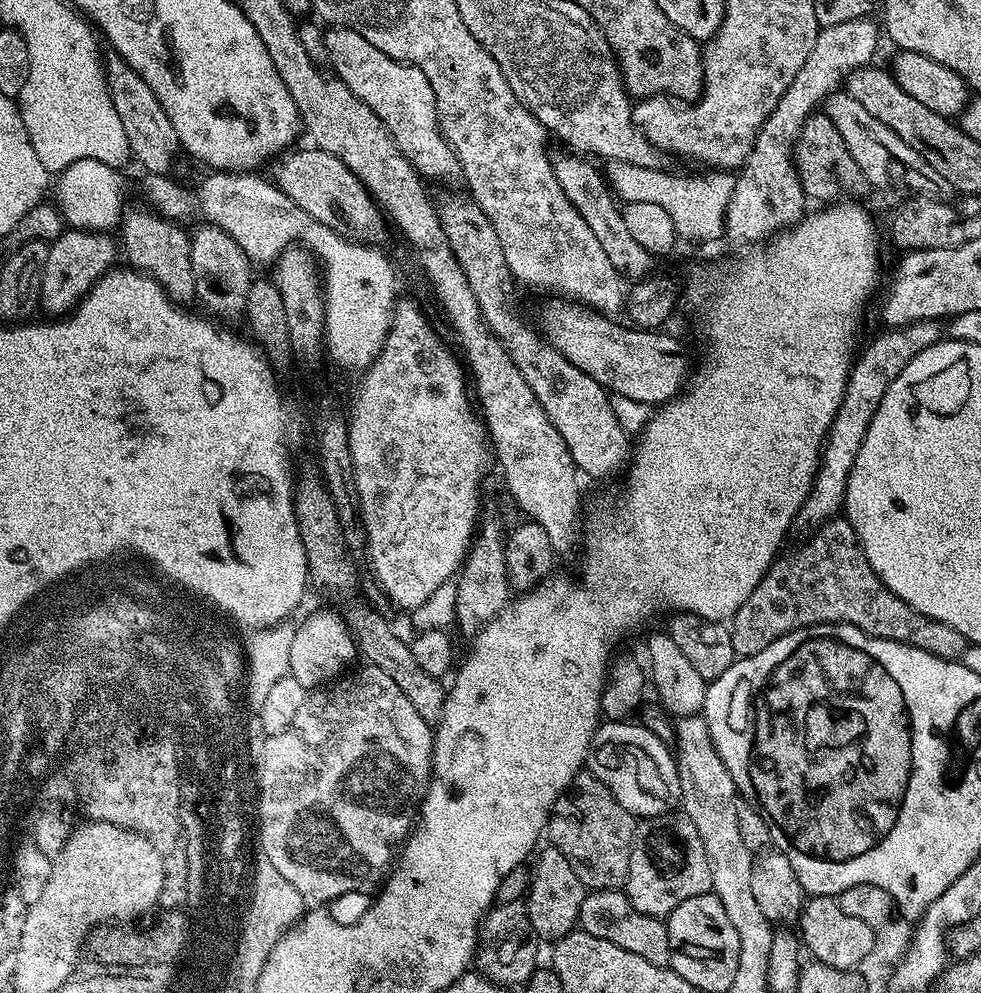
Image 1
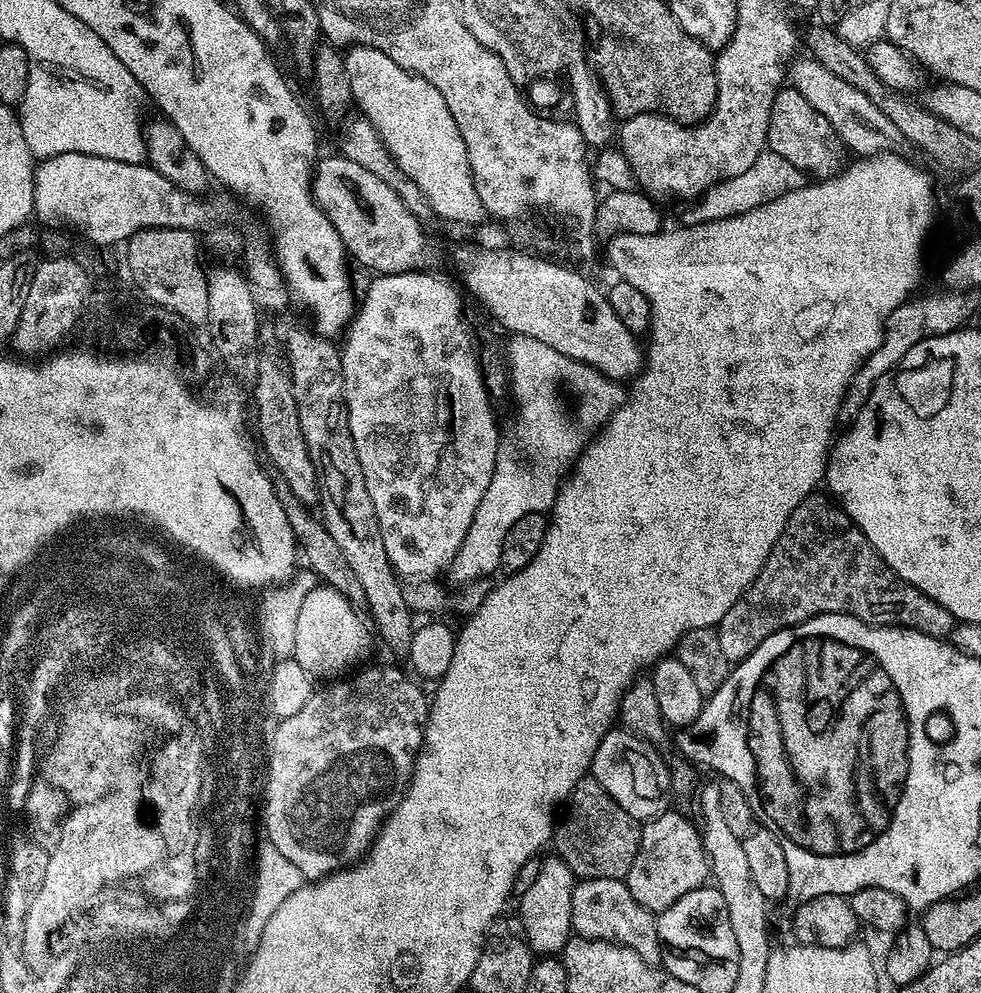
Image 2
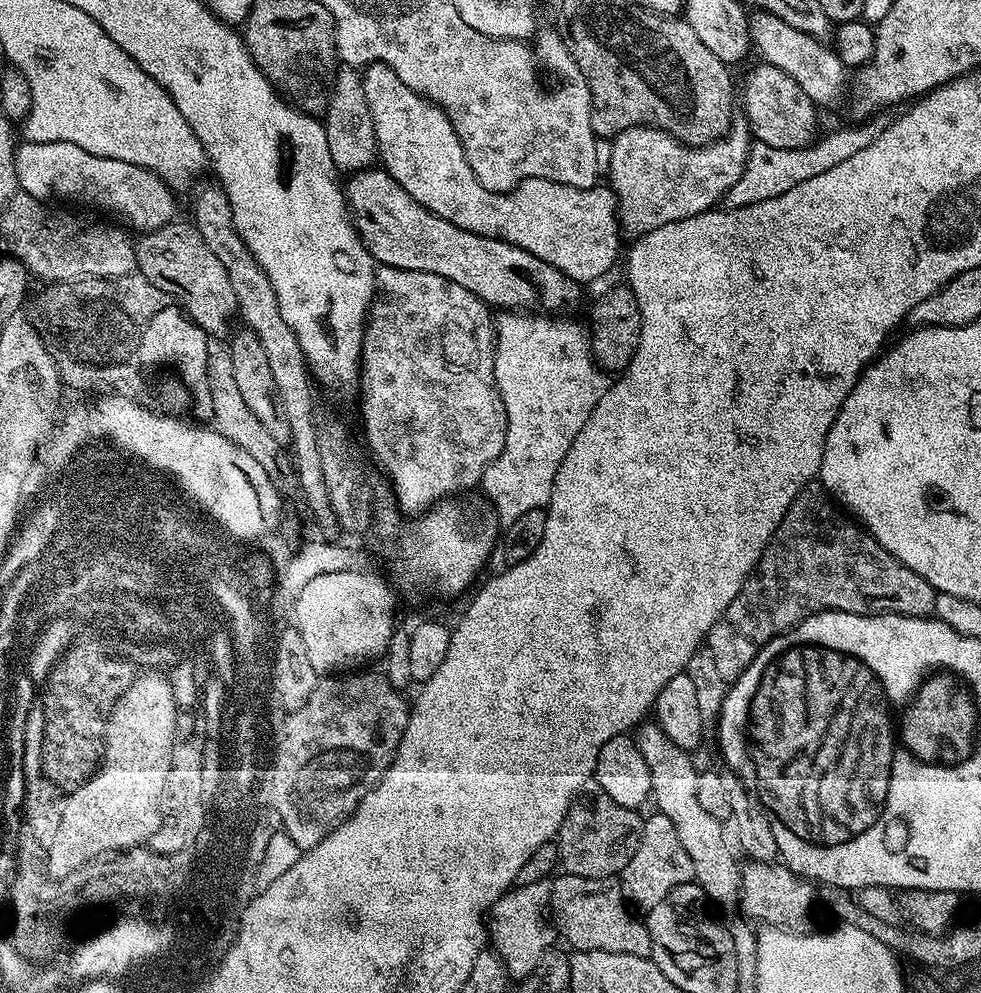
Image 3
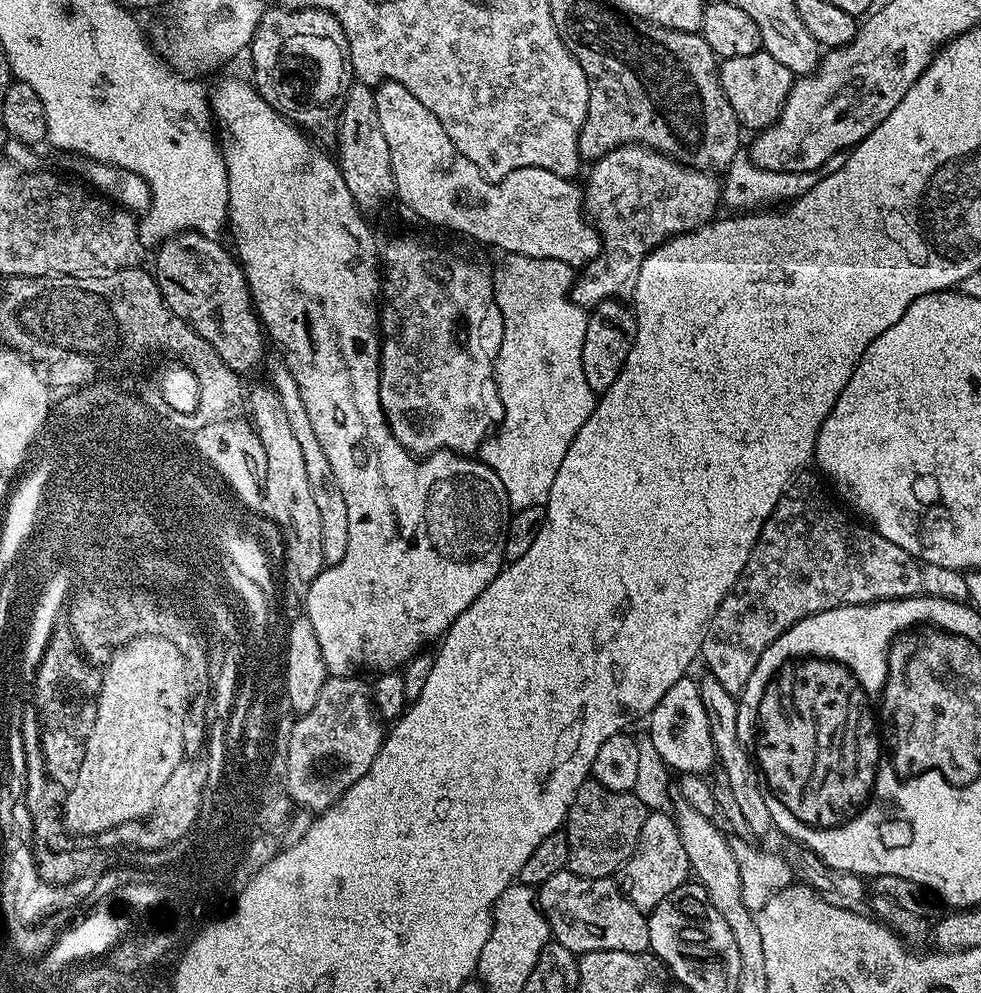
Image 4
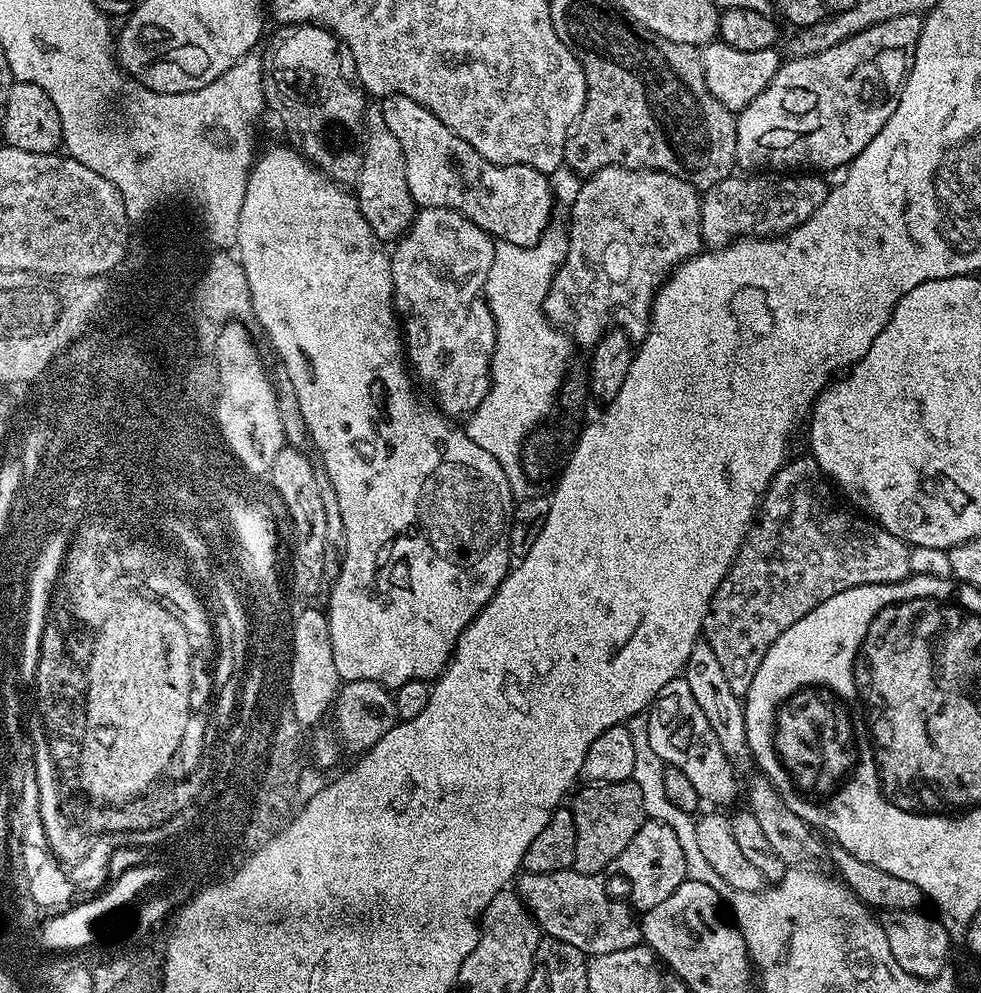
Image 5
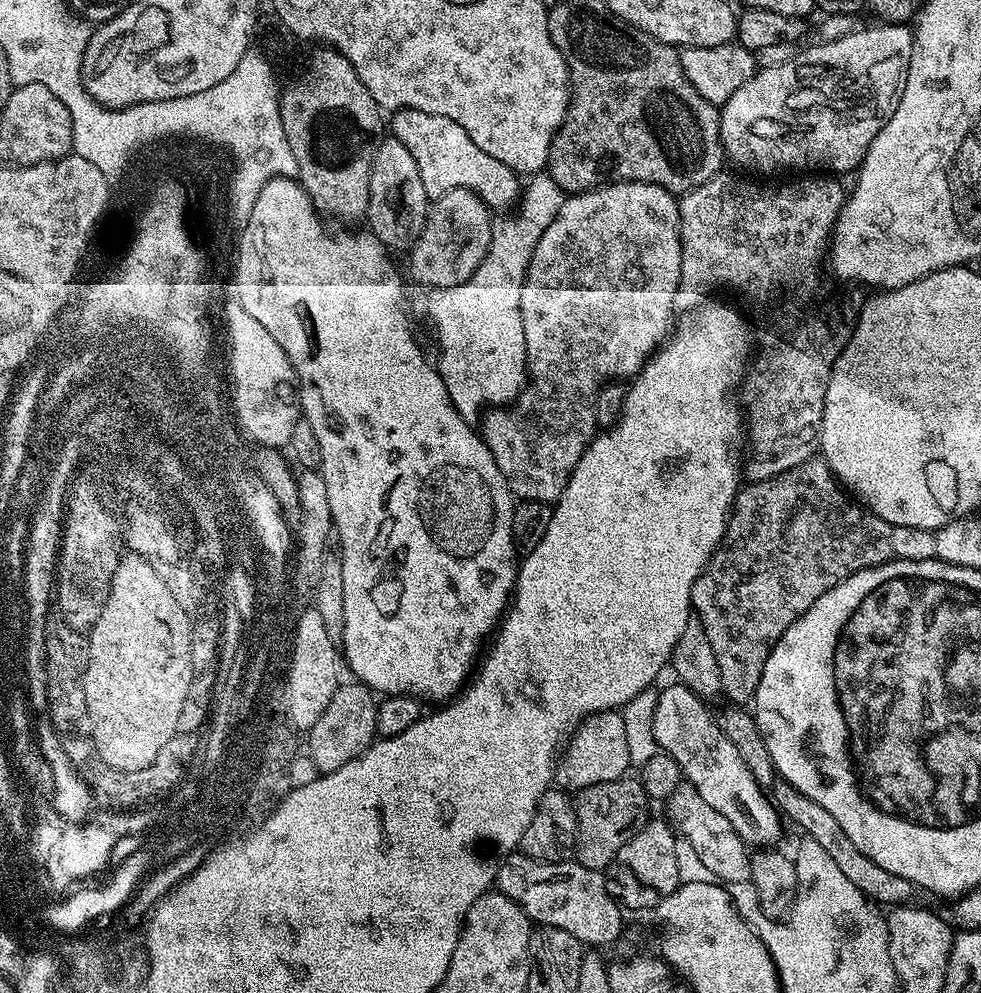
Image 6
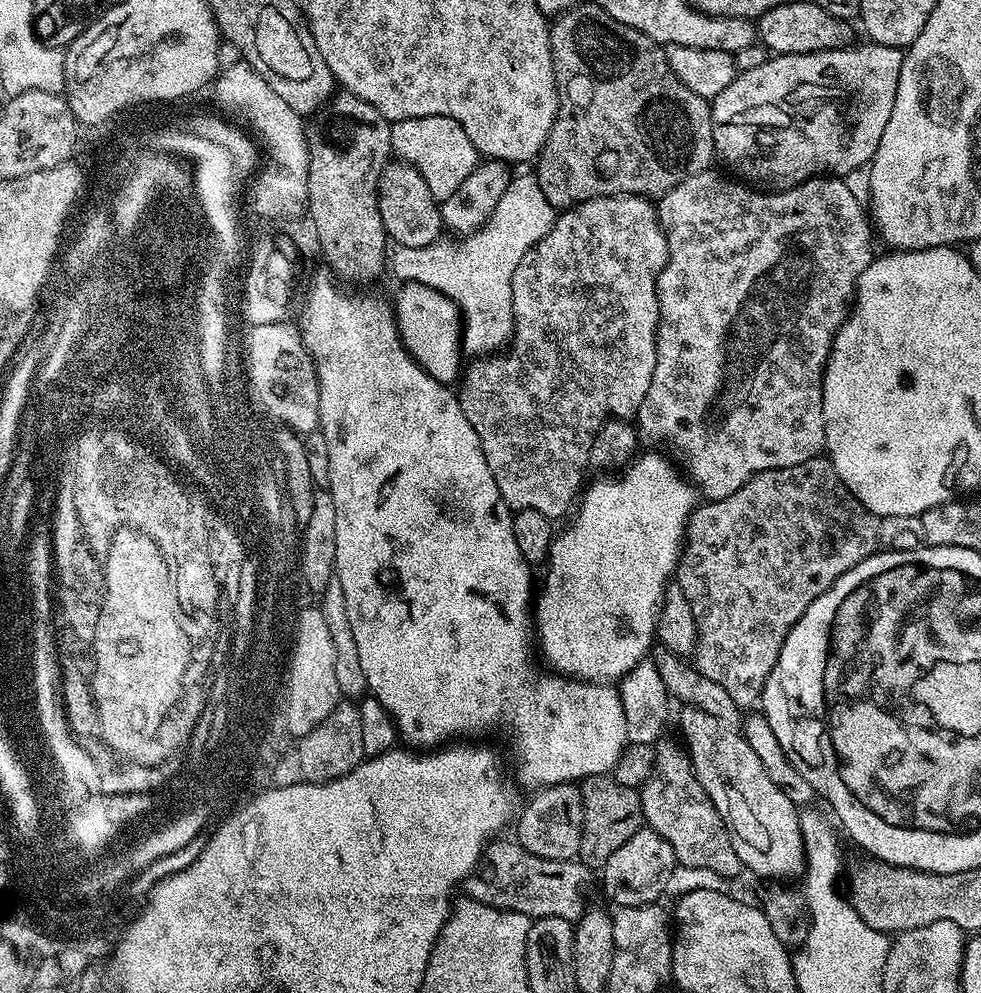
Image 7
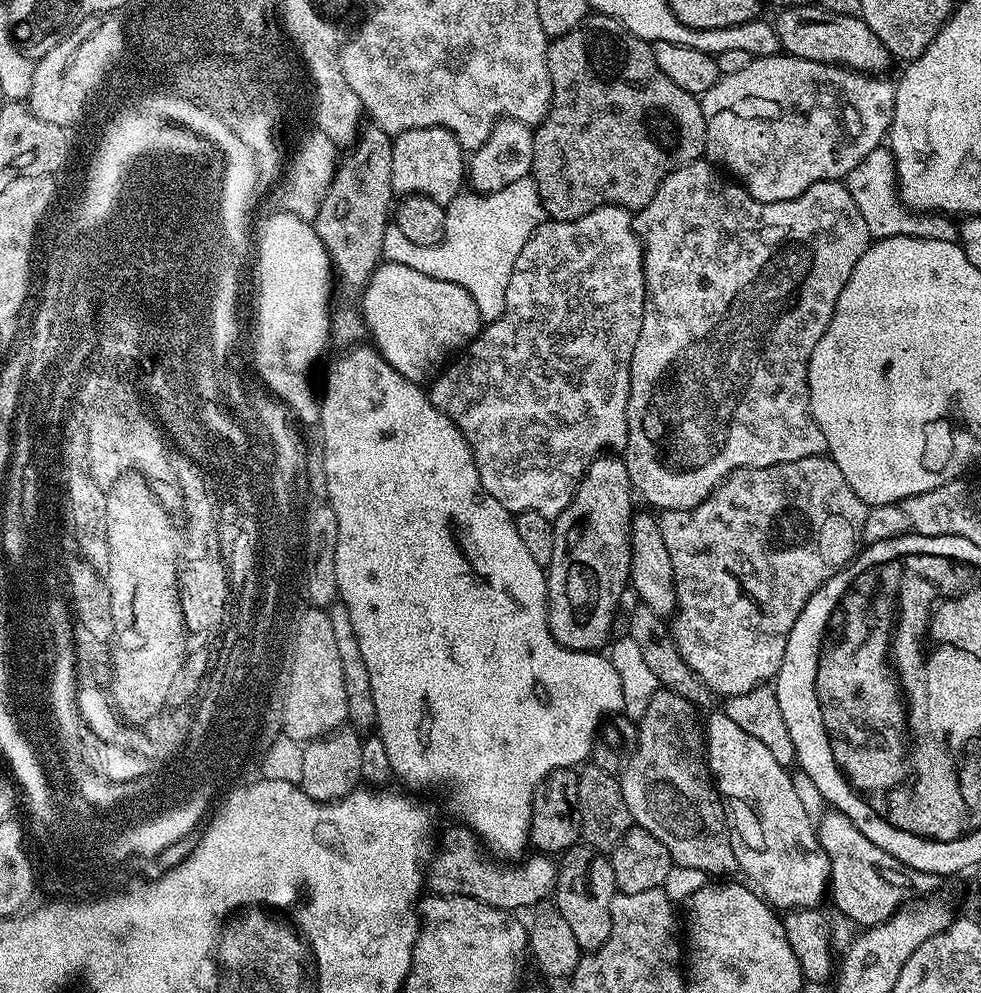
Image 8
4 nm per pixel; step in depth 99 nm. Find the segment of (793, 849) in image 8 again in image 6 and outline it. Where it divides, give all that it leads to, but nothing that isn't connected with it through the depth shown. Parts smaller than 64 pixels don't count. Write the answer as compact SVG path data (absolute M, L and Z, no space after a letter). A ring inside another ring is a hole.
M672 682L669 688L660 688L658 693L653 730L659 751L669 755L678 764L683 779L691 784L694 790L698 790L698 794L702 794L706 803L714 806L714 810L718 810L718 814L722 814L722 818L726 818L730 826L734 826L734 830L743 838L745 845L753 849L767 849L775 845L777 843L775 840L780 836L781 813L770 799L769 793L756 781L754 774L750 774L746 762L742 762L742 754L738 754L734 742L730 742L730 738L722 734L717 717L711 716L707 706L704 705L707 703L701 697L694 695L685 684L679 682Z

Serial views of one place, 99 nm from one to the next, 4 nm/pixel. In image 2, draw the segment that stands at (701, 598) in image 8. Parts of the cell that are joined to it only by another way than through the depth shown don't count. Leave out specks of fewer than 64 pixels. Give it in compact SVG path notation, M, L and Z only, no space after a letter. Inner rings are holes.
M820 495L806 497L798 510L790 514L790 522L786 522L778 542L774 542L766 566L720 619L716 633L728 661L745 660L770 634L804 625L810 618L831 612L841 612L868 624L951 637L952 615L922 594L922 590L899 580L843 508L827 495Z

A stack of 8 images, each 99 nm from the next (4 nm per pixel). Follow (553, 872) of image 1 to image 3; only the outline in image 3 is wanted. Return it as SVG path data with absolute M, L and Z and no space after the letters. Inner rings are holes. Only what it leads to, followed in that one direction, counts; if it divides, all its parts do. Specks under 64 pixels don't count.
M552 880L530 882L504 893L490 909L490 944L499 956L509 977L529 976L540 965L540 959L553 947L554 924L550 919Z

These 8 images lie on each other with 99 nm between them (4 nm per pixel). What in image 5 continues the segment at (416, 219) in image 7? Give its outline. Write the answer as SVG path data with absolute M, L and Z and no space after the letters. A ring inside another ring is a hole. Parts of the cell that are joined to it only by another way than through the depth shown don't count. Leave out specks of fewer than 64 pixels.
M379 106L369 107L365 111L364 123L367 125L366 143L363 145L362 170L354 185L356 204L366 222L372 227L377 240L396 242L408 231L413 218L416 217L418 205L414 202L410 186L406 182L406 162L402 146L398 146L398 138L390 134Z

